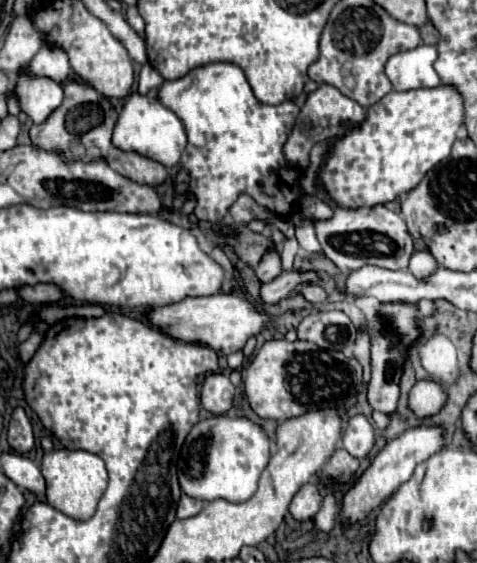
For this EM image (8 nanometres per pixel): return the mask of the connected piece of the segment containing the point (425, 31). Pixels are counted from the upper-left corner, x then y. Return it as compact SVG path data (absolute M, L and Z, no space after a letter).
M427 22L421 30L421 38L423 38L423 42L425 44L431 44L431 46L435 46L437 42L439 42L439 34L437 34L437 28L431 24L431 22Z

